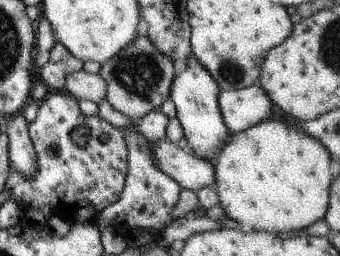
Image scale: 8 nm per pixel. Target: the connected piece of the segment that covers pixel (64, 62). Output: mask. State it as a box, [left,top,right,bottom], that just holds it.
[40,42,82,91]

